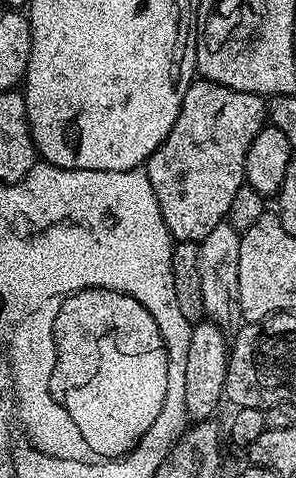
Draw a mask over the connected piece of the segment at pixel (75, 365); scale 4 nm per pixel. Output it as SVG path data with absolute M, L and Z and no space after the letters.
M104 288L93 289L85 294L78 294L69 302L61 318L58 318L58 345L62 349L62 362L58 362L58 372L54 376L54 390L58 390L58 395L68 403L70 411L74 414L74 419L82 425L82 431L88 432L88 440L92 440L92 445L98 451L115 456L118 452L125 451L130 447L131 442L142 437L144 431L152 428L152 419L155 418L159 407L163 407L163 399L167 391L167 359L164 356L165 342L158 337L158 325L156 320L140 304L140 300L123 298L120 292L115 290L105 290Z

